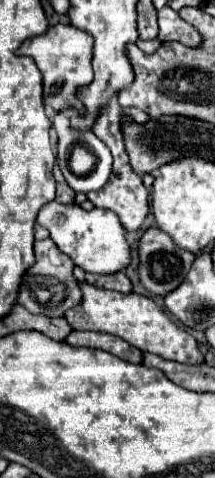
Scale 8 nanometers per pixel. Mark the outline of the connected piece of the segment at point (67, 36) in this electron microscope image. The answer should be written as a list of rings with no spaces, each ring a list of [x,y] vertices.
[[[58,23],[50,27],[44,35],[26,39],[20,45],[18,55],[28,55],[36,61],[44,77],[44,103],[46,105],[50,105],[56,111],[66,109],[68,105],[74,105],[76,109],[80,109],[74,93],[76,93],[76,87],[88,85],[92,81],[92,47],[94,47],[94,41],[88,33],[72,25]]]

